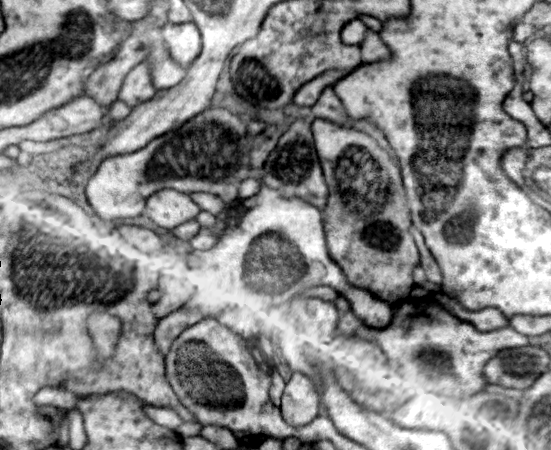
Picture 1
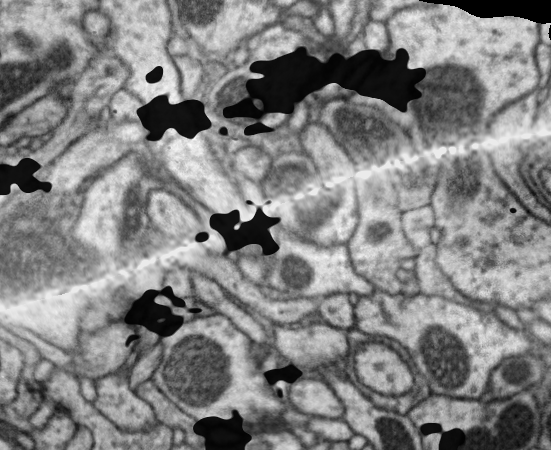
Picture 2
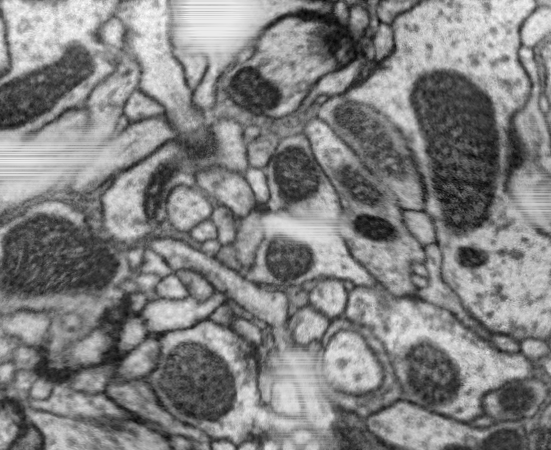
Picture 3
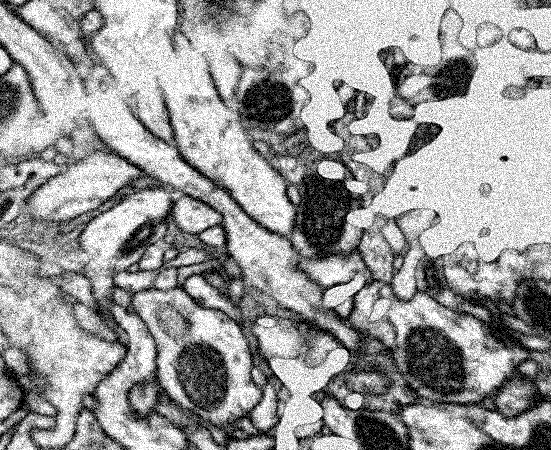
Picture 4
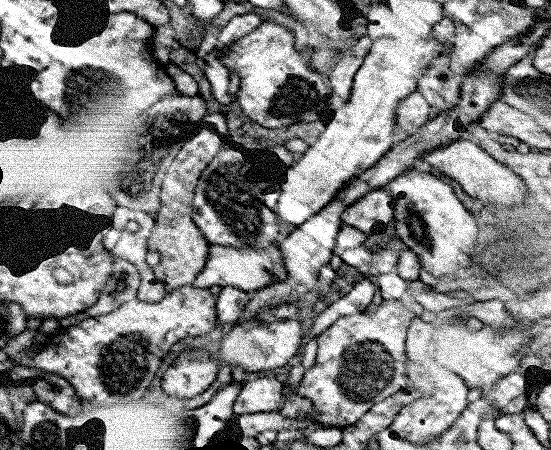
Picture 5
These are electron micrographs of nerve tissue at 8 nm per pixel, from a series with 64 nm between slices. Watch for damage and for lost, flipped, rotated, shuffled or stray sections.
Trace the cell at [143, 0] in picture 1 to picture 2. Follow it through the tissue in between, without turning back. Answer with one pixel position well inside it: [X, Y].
[96, 25]

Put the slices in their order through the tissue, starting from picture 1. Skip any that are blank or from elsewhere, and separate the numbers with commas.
1, 3, 2, 5, 4

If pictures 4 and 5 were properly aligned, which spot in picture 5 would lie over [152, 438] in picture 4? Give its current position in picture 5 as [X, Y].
[416, 429]

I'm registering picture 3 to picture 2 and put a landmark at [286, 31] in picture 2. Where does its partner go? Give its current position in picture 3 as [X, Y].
[300, 25]

